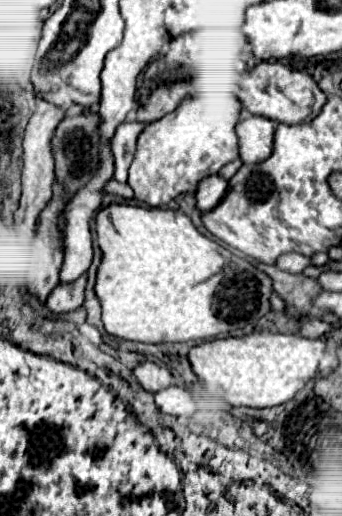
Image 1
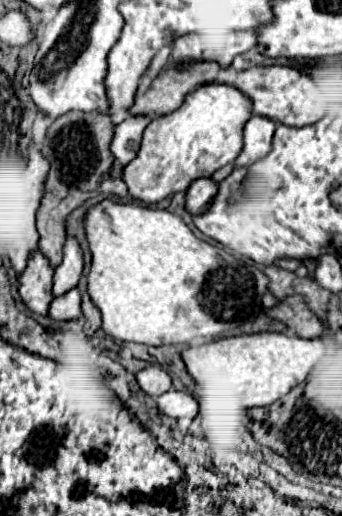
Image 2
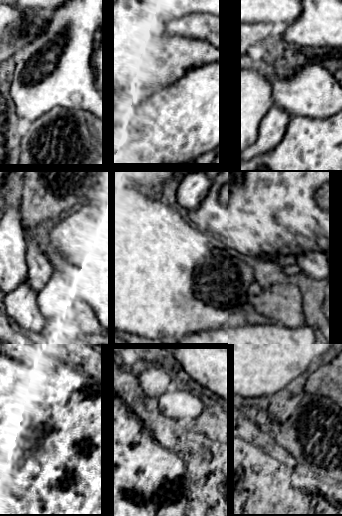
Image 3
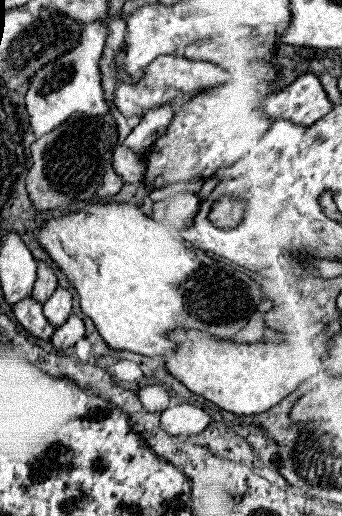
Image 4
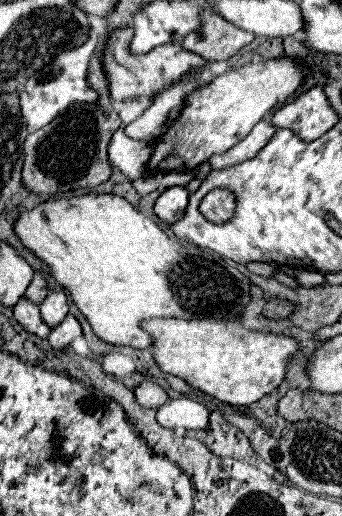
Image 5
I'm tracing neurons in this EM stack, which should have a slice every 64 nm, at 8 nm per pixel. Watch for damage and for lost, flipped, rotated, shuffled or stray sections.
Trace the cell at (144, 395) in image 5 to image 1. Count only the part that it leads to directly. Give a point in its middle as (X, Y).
(153, 377)

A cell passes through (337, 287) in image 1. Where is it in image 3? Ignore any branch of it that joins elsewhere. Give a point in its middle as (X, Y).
(315, 264)

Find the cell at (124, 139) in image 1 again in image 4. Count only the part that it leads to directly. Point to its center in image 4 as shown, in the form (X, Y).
(154, 125)

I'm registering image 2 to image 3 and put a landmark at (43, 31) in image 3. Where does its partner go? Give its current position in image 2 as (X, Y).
(59, 32)

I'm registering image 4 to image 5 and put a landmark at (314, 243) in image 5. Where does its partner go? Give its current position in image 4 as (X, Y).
(311, 235)

